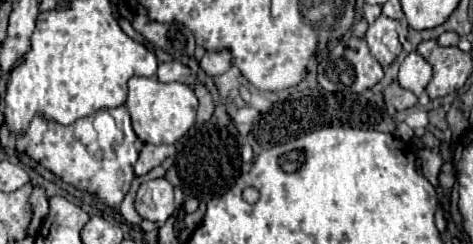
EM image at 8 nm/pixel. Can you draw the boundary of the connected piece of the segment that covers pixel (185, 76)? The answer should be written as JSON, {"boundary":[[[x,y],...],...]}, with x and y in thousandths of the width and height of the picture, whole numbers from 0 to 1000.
{"boundary":[[[340,254],[336,287],[332,287],[332,320],[340,336],[362,328],[362,336],[387,336],[400,352],[408,352],[416,336],[416,311],[395,270],[387,270],[378,254]]]}

